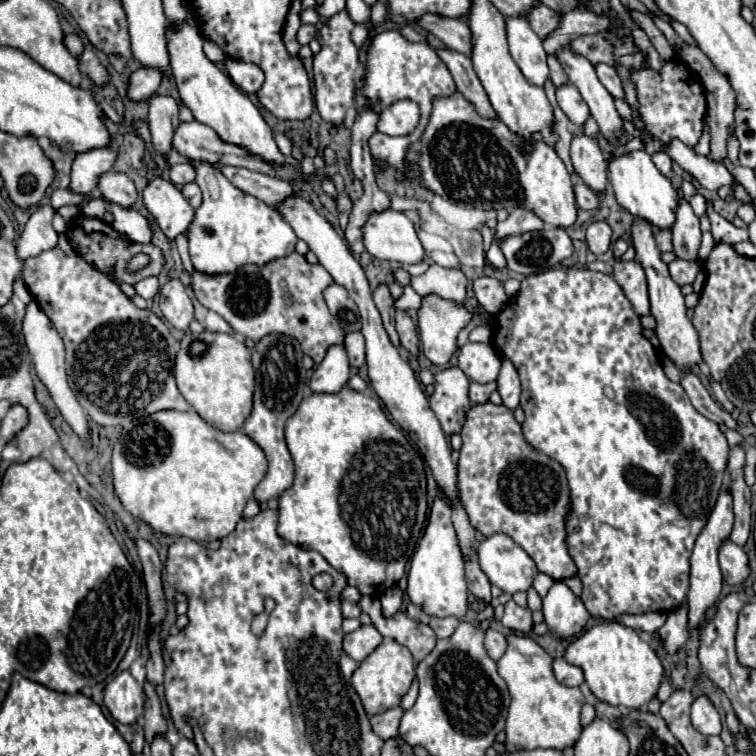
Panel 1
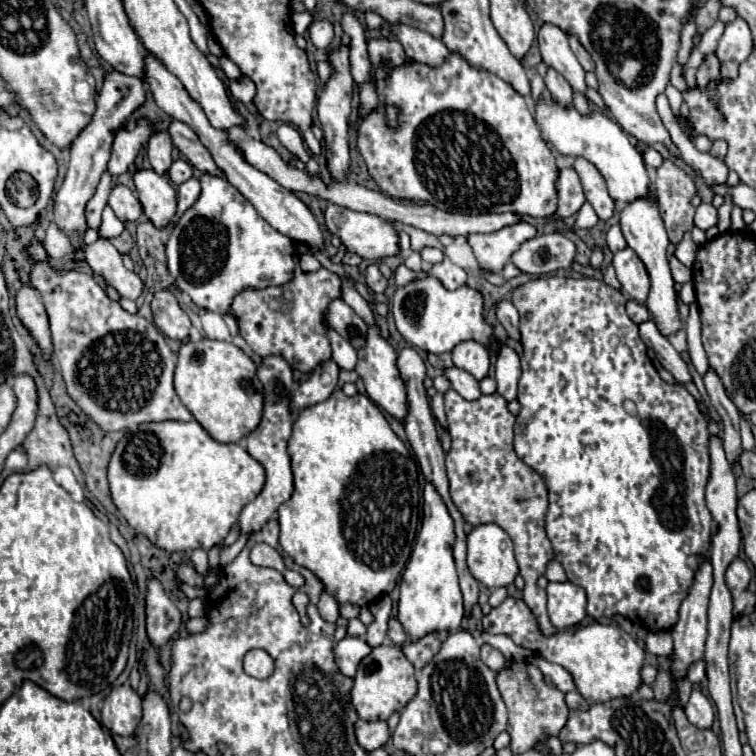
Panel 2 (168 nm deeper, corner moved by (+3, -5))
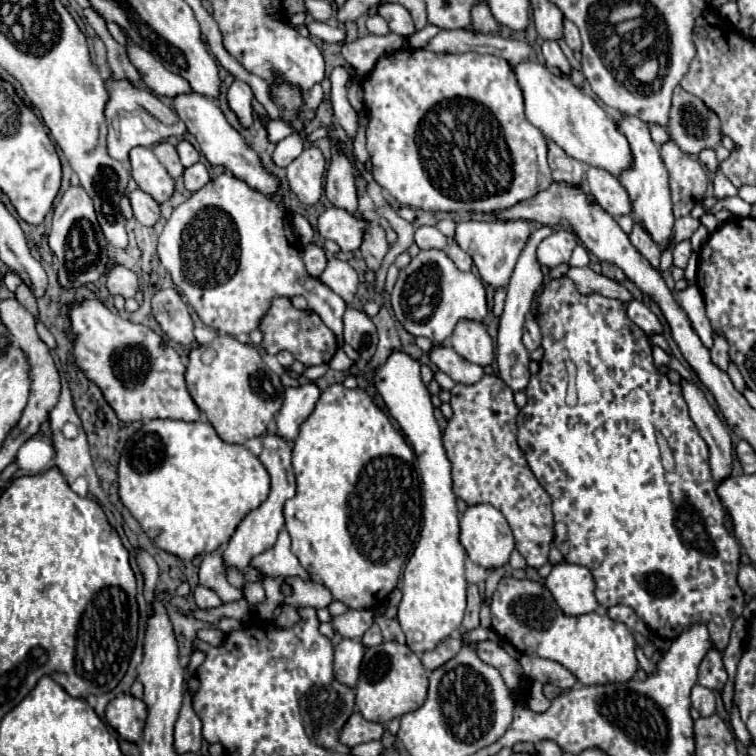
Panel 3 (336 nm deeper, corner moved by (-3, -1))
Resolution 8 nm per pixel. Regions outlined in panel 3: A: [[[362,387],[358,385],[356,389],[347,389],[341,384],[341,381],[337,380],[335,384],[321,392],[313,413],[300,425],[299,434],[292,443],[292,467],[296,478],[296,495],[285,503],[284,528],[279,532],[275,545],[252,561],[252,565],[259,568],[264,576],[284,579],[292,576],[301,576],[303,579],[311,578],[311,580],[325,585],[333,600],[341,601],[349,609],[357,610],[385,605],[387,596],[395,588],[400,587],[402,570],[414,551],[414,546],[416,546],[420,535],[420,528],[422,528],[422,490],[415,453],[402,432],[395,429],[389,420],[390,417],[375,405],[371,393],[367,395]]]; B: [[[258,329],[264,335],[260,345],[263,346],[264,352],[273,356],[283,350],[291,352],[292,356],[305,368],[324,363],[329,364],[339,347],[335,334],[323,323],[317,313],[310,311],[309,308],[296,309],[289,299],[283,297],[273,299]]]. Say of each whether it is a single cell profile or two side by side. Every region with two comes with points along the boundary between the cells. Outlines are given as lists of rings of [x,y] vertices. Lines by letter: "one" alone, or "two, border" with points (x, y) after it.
A: two, border (284, 527), (290, 539), (290, 550), (310, 577)
B: one

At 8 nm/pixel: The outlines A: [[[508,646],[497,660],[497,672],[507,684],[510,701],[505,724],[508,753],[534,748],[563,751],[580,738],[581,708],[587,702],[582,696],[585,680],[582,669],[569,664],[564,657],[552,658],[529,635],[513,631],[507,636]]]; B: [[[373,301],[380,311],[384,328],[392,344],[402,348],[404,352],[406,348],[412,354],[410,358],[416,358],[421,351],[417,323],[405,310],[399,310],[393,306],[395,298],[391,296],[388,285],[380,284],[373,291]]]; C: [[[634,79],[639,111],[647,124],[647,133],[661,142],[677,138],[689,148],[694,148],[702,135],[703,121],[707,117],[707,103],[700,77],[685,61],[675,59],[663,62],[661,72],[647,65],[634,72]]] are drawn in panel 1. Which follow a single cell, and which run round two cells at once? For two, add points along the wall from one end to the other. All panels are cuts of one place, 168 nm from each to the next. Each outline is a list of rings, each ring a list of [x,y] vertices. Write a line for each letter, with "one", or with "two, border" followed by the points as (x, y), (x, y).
A: two, border (553, 659), (551, 661), (552, 674), (561, 683), (581, 687)
B: two, border (396, 309), (394, 329), (401, 347)
C: one

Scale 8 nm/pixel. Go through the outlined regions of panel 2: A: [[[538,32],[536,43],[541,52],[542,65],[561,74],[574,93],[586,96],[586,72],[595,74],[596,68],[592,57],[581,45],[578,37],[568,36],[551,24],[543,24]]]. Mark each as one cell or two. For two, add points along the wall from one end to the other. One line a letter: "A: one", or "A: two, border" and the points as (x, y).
A: two, border (568, 36), (570, 50), (586, 71)

